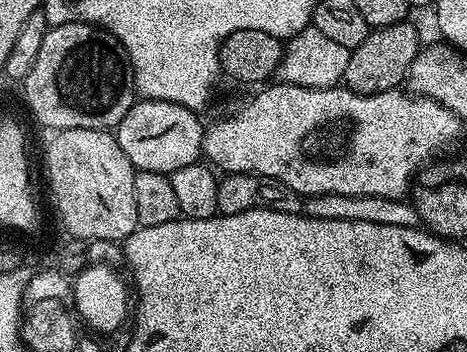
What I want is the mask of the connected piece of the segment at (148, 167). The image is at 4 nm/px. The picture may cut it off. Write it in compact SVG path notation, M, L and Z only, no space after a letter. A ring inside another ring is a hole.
M145 98L133 102L130 112L114 127L114 133L126 160L138 170L158 172L171 176L186 164L201 161L204 149L205 123L200 123L201 115L186 108L180 102L150 100Z

